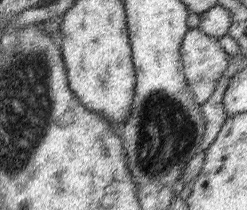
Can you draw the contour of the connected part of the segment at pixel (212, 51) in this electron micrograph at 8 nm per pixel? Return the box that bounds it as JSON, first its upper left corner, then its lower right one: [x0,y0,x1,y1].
[182,28,229,105]

